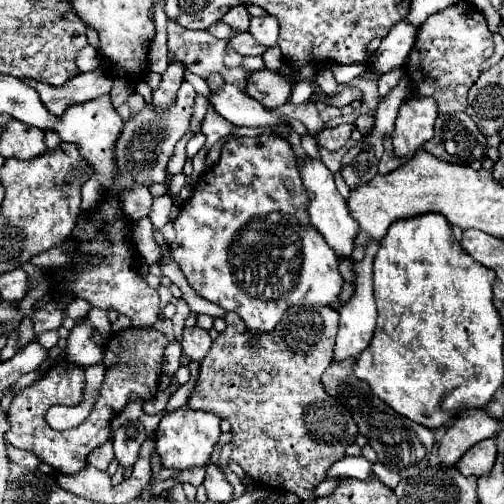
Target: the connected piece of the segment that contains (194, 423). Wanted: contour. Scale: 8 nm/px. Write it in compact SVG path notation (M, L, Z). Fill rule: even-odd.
M180 407L162 417L156 429L156 451L160 455L160 463L168 469L184 471L192 467L204 467L210 461L214 445L220 435L220 417L208 411L192 411Z

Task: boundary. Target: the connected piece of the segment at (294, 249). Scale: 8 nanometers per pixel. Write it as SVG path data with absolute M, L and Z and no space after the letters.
M236 137L224 143L220 161L202 173L192 197L180 209L174 229L176 241L170 249L190 287L210 303L238 313L250 335L272 331L292 305L344 305L340 301L344 287L338 271L340 257L310 225L308 195L296 173L296 159L278 137Z

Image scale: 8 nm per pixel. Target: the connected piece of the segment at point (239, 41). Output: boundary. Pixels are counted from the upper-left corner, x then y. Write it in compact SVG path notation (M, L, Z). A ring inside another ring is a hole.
M248 31L234 35L228 43L228 49L236 51L240 55L264 55L264 51L266 51L264 45L258 45Z

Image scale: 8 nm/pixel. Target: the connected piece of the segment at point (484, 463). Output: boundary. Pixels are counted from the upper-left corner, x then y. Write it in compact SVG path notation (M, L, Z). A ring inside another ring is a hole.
M484 439L464 453L464 457L456 463L456 469L466 477L470 477L470 475L482 477L492 471L494 461L496 461L496 453L498 453L496 441Z

